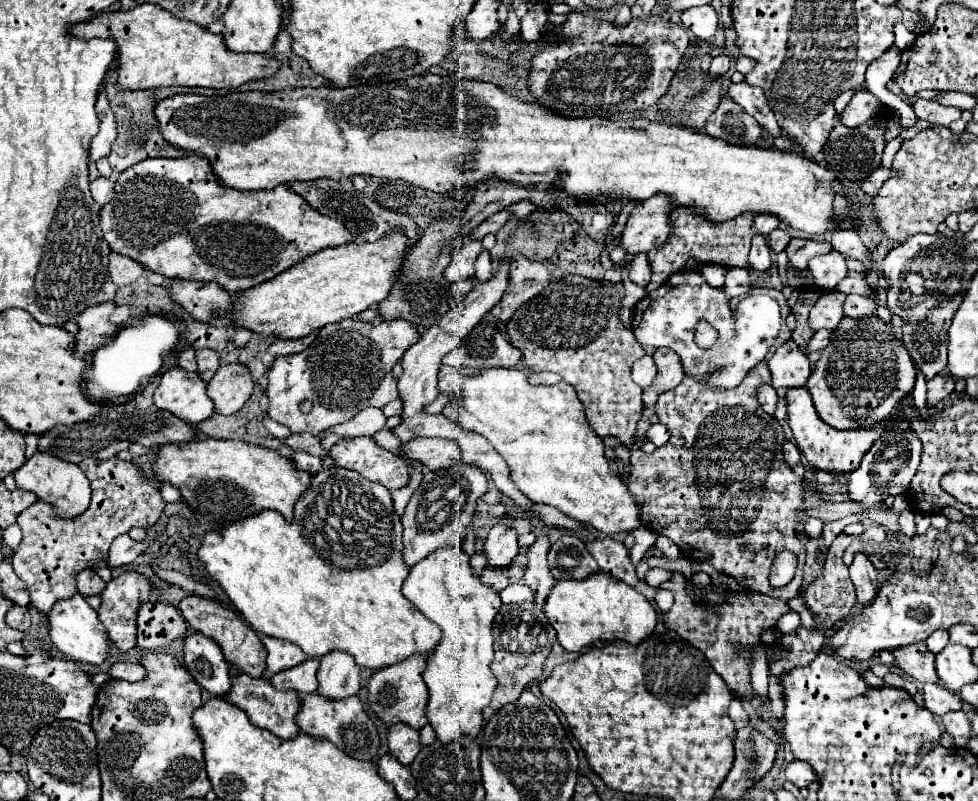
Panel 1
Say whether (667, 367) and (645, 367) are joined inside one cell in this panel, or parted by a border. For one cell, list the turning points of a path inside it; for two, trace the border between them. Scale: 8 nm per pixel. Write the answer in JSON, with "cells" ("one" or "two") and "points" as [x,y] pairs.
{"cells":"two","points":[[643,389],[652,386],[652,382],[654,382],[654,378],[658,374],[656,362],[654,362],[652,356]]}

